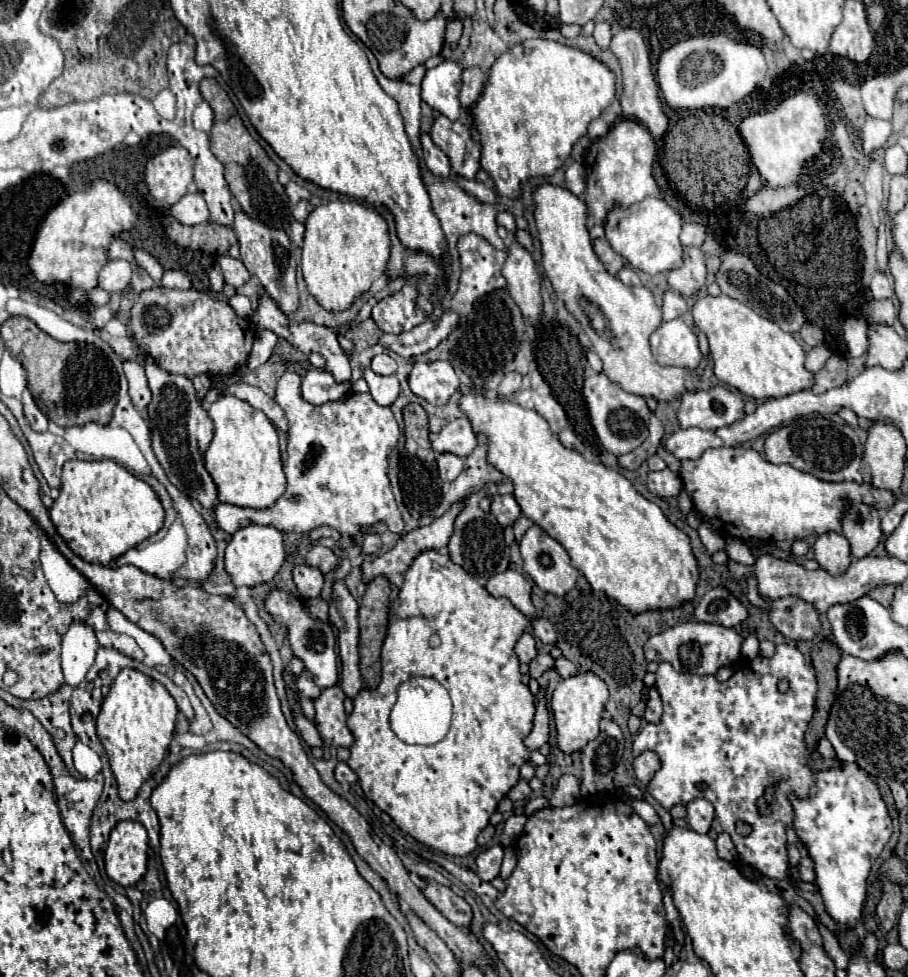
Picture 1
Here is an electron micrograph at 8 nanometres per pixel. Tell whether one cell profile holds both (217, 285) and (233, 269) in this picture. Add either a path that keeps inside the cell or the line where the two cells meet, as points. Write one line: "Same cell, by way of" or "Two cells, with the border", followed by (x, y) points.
Two cells, with the border (216, 260), (218, 264), (220, 264), (220, 268), (222, 268), (225, 283)

